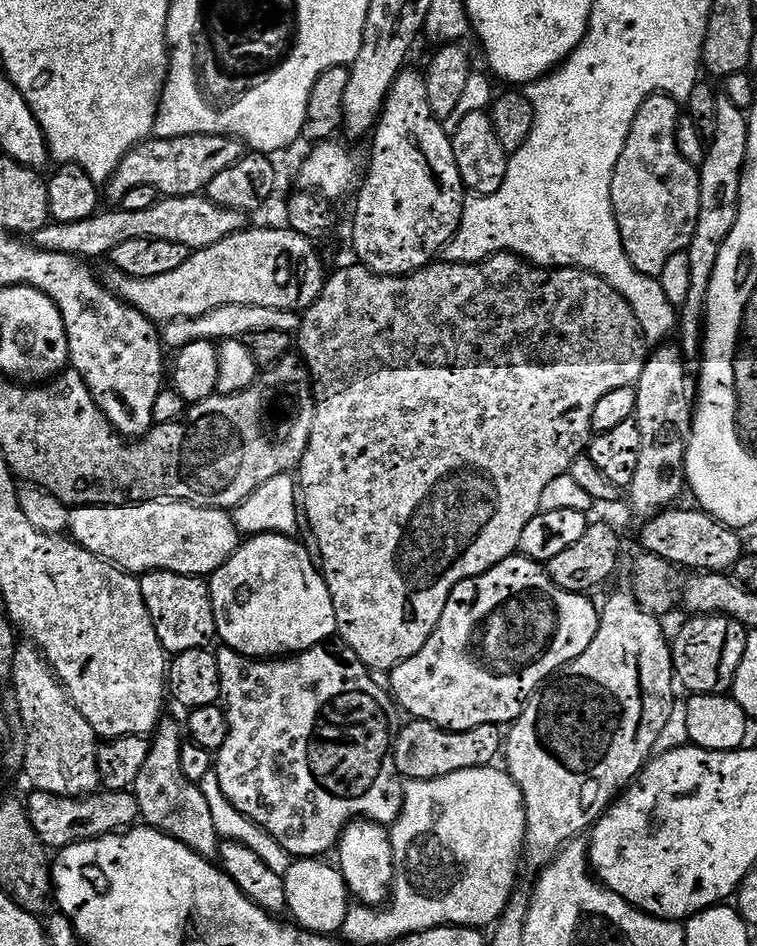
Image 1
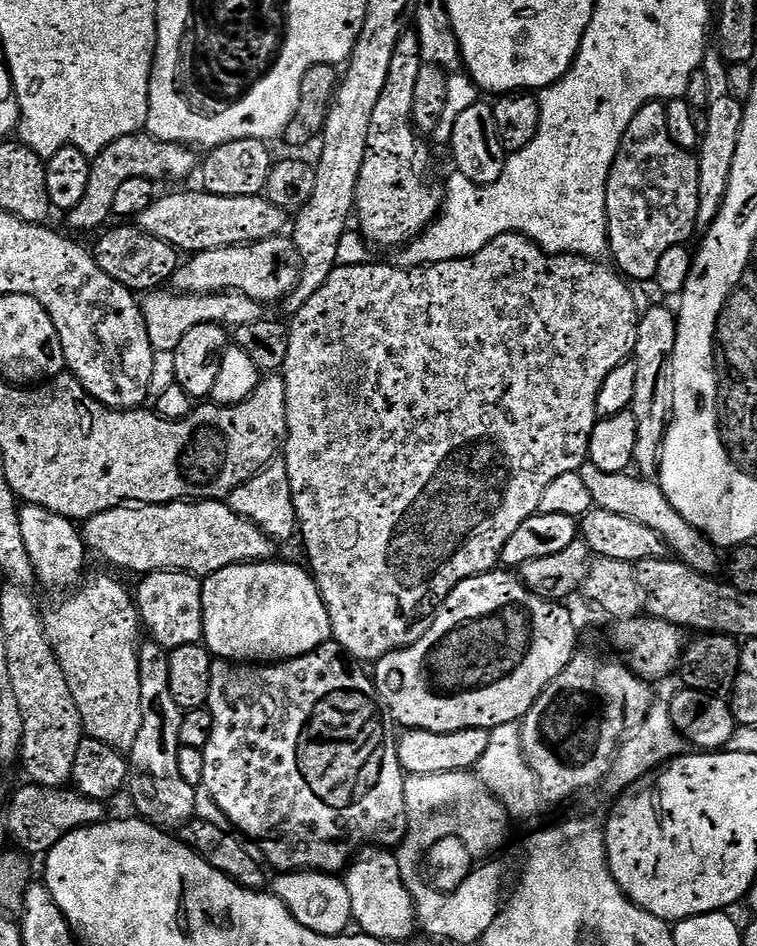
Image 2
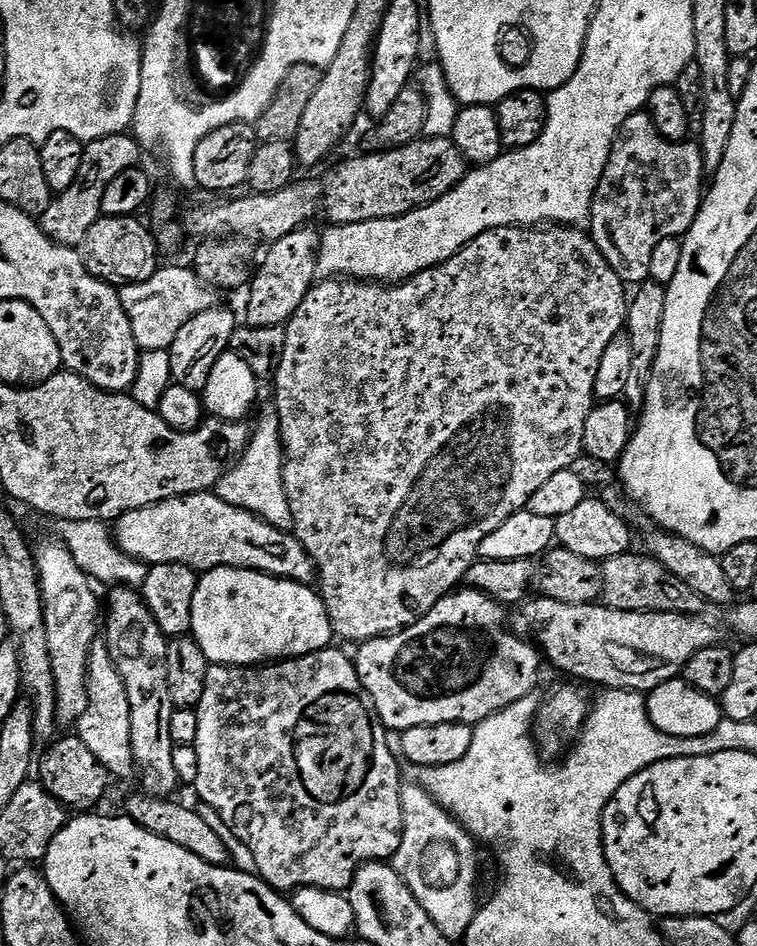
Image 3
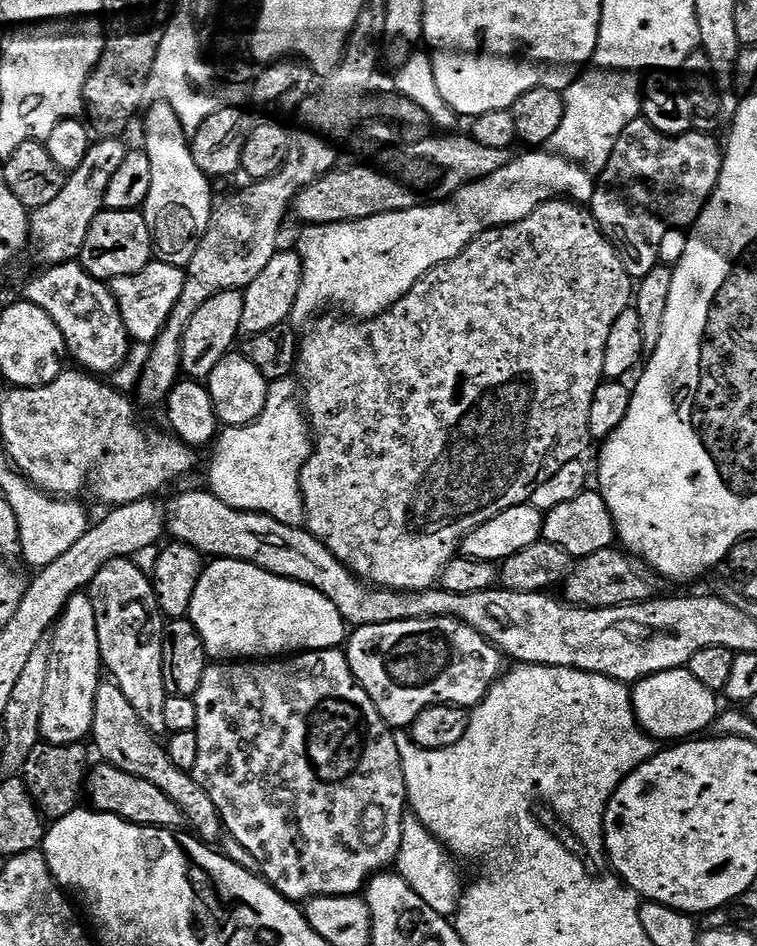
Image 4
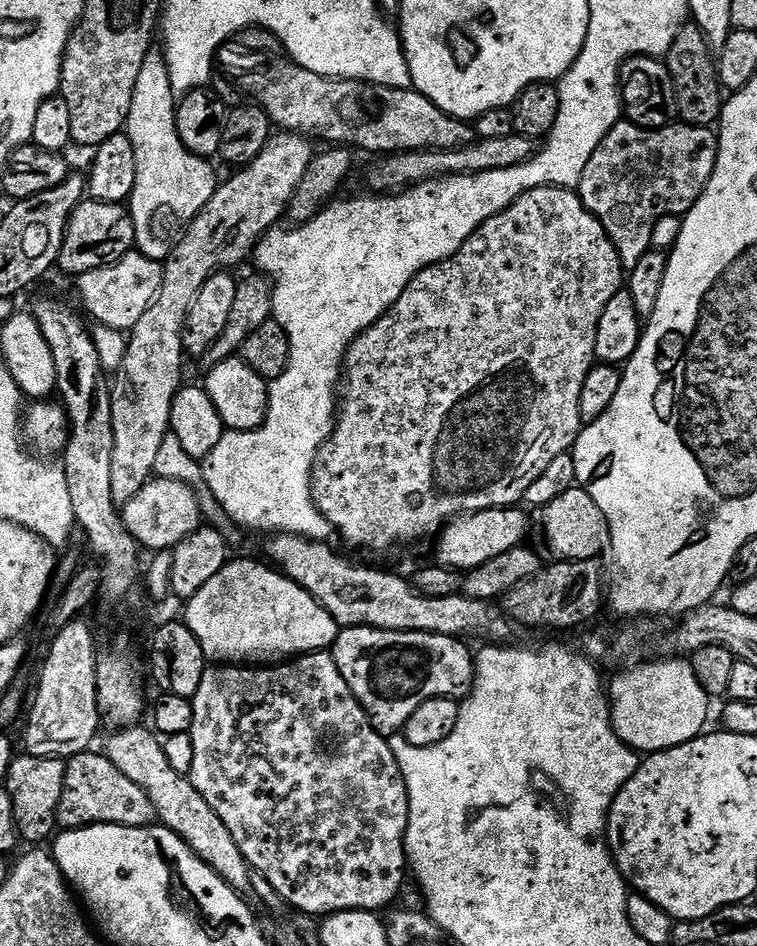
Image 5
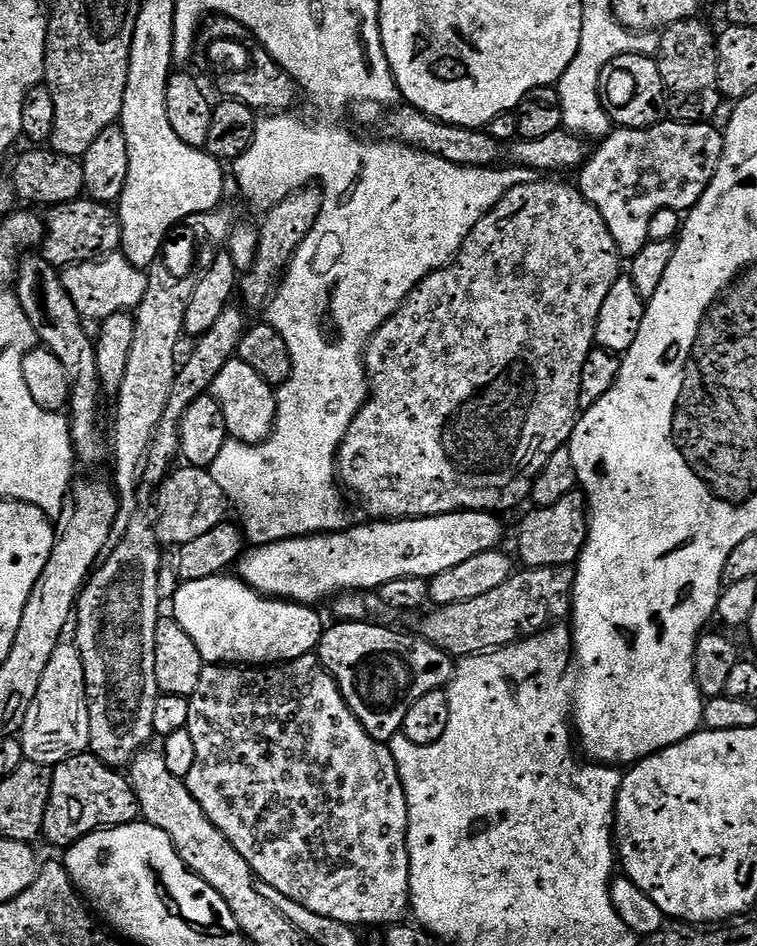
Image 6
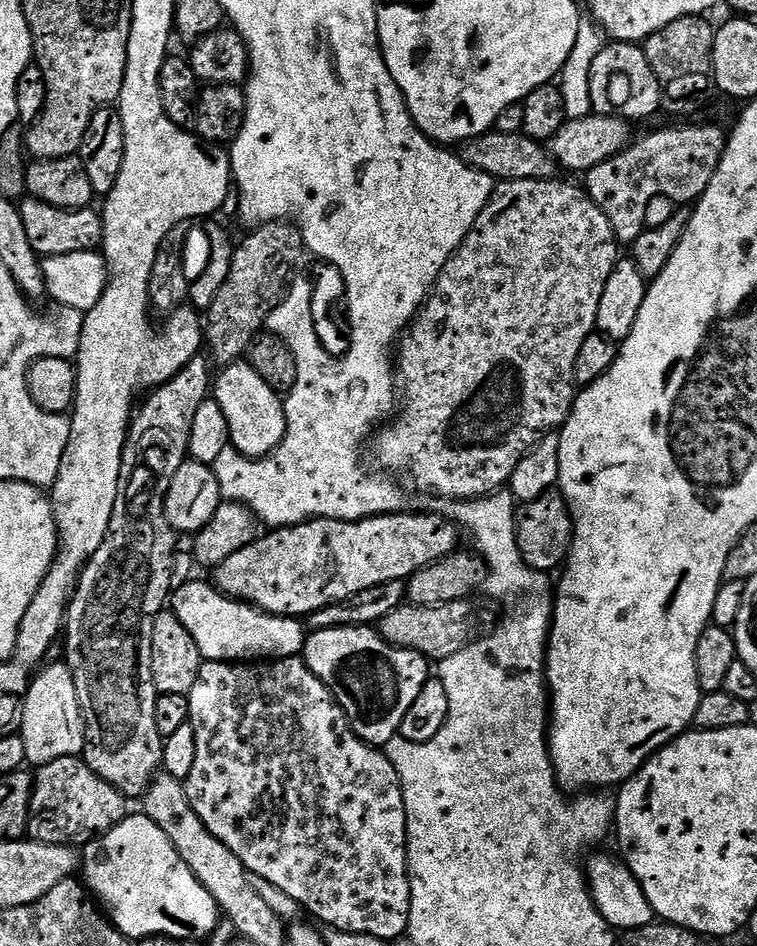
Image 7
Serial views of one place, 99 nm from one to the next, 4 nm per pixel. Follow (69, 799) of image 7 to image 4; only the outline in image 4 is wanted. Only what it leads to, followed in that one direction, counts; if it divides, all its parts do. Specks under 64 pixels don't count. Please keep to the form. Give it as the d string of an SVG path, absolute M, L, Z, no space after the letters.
M100 762L97 765L97 768L93 772L91 769L86 776L86 800L89 800L87 803L95 811L109 812L132 824L140 824L144 828L180 830L185 827L186 821L179 806L170 798L166 798L166 794L162 794L162 790L158 790L154 782L146 782L146 778L126 774L113 764Z

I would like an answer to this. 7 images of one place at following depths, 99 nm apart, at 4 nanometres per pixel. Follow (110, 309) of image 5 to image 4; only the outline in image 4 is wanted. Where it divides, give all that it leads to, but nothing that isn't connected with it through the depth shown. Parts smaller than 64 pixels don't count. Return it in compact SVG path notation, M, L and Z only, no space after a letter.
M152 262L133 276L123 276L111 281L110 291L120 309L120 320L135 343L137 340L138 343L148 346L158 339L160 331L172 316L179 296L183 292L184 279L185 273L173 264Z

